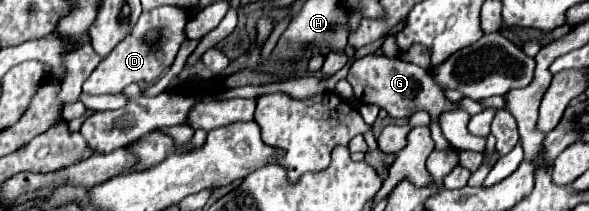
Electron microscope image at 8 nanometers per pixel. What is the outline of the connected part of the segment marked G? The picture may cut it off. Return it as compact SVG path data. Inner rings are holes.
M368 54L368 56L362 56L362 58L354 60L354 64L348 70L346 80L354 88L354 98L358 102L376 104L376 106L384 108L392 118L408 118L408 116L412 116L418 110L430 112L432 123L430 123L429 128L431 137L434 140L435 149L456 152L459 158L459 165L471 172L475 172L479 168L483 160L483 154L453 148L441 132L438 124L438 114L446 112L446 110L466 110L468 114L476 114L476 112L484 110L482 104L478 104L478 102L474 102L470 98L462 98L460 102L450 102L446 98L446 94L442 92L442 88L432 80L432 76L430 76L428 70L424 70L424 68L412 64L412 62L402 62L398 58L388 58L388 56Z

